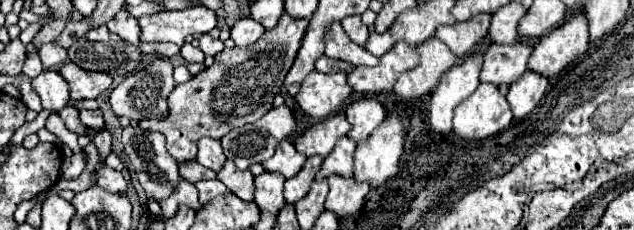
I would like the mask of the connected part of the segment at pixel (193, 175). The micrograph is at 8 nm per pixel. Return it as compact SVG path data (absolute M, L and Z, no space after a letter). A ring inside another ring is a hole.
M189 161L189 163L177 163L179 167L179 175L183 179L187 179L189 183L197 183L203 179L215 179L215 173L209 171L207 167L201 167L197 161Z

